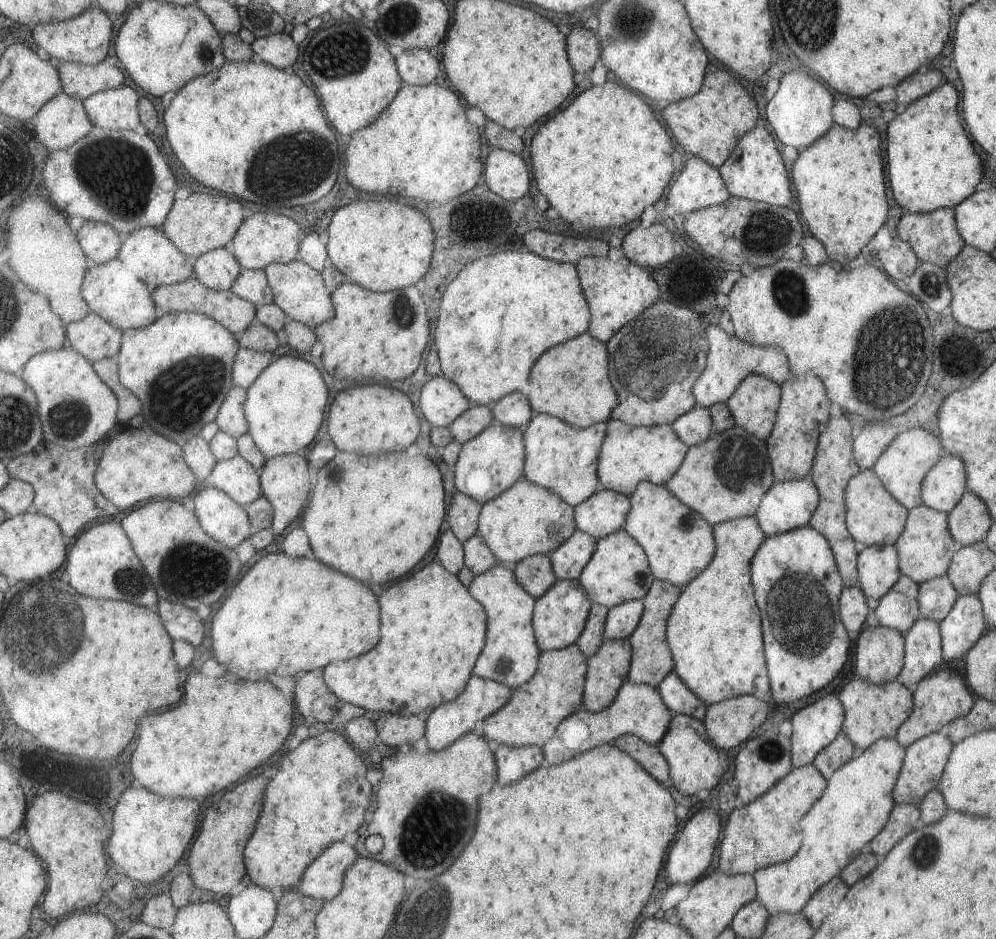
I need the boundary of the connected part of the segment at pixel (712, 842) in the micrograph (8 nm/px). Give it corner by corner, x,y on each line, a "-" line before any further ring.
707,808
687,819
681,834
677,836
677,840
667,851
665,878
669,884
693,883
705,872
713,858
713,850
715,850
717,838
719,838
719,830
721,830
719,819
716,811

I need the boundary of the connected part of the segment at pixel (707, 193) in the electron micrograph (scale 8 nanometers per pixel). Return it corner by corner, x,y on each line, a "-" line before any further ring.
699,157
686,158
667,190
666,204
683,216
721,204
730,197
718,169

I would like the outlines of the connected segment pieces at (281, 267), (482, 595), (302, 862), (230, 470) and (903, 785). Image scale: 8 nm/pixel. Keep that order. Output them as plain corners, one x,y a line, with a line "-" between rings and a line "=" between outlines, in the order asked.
301,260
287,264
273,263
267,266
265,272
274,292
274,302
288,314
289,320
302,322
315,330
320,324
335,318
335,303
328,291
326,280
310,264
=
501,562
487,572
475,576
469,588
488,614
486,647
475,665
474,674
499,681
516,690
535,676
543,651
538,645
534,629
537,599
518,581
513,566
=
325,731
319,736
305,740
296,749
287,752
278,761
279,771
269,782
266,803
257,830
246,846
246,865
251,881
278,893
297,889
303,882
306,870
330,846
343,840
349,832
359,830
365,822
367,810
375,805
375,788
367,778
369,768
365,760
351,746
349,738
337,731
=
240,454
218,461
210,480
212,486
228,492
245,507
264,494
257,469
=
938,732
921,737
904,749
904,759
892,788
893,803
913,805
918,807
924,794
936,788
939,784
945,763
952,749
952,742

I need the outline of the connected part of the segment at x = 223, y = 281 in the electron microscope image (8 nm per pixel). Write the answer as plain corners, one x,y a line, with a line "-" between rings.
231,247
215,249
195,259
195,276
207,288
216,291
232,290
233,283
243,270

